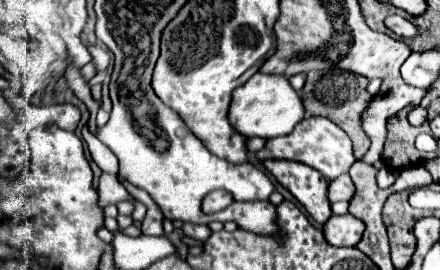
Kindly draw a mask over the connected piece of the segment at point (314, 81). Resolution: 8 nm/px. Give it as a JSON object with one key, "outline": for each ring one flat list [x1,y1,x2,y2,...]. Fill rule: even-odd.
{"outline":[[332,69,328,75,326,71,310,71,306,75,306,83,302,89,302,103,304,103,306,115,324,115,332,119,338,127,342,127,354,143,354,157,362,157,370,145,370,139,360,129,360,115,372,99,366,93,366,85,368,85,368,79,362,75,348,73,342,69]]}

